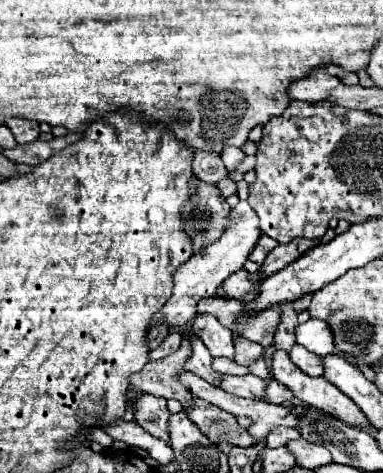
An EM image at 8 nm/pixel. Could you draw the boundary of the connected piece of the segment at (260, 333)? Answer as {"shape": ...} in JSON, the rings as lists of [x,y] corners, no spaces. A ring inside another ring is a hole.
{"shape":[[[204,297],[198,301],[198,313],[214,315],[224,327],[228,327],[234,335],[242,335],[250,341],[260,343],[262,347],[270,347],[274,339],[274,329],[278,325],[280,307],[268,307],[264,311],[250,313],[246,303],[232,297]]]}

